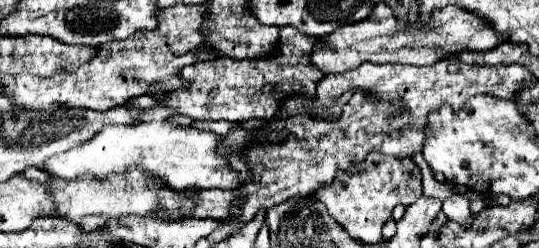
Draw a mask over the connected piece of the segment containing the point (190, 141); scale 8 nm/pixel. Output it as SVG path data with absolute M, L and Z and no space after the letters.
M141 122L135 126L105 126L93 140L79 144L63 154L53 156L45 164L45 172L73 180L83 174L107 178L111 174L125 174L131 166L143 168L149 176L161 180L175 190L191 188L239 188L237 174L215 152L219 136L213 132L199 132L191 126L181 128L169 122Z

